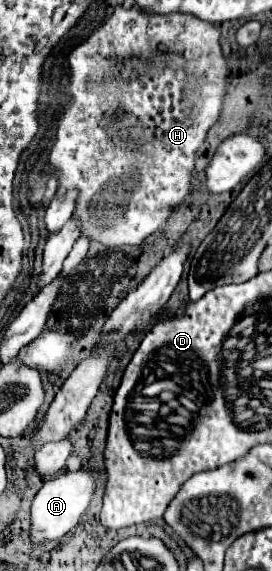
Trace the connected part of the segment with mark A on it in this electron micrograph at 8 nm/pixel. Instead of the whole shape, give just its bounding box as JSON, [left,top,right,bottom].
[30,471,96,545]

